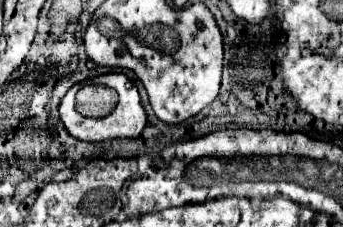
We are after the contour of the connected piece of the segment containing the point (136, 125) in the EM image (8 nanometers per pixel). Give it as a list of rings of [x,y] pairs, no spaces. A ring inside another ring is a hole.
[[[106,73],[106,75],[100,75],[100,77],[94,77],[94,79],[88,79],[88,83],[82,83],[82,85],[74,85],[60,101],[60,117],[62,117],[62,123],[64,127],[68,129],[68,133],[80,141],[104,141],[104,139],[116,139],[116,137],[140,137],[140,133],[144,131],[144,127],[148,125],[148,119],[146,119],[146,111],[140,103],[140,95],[138,95],[138,89],[136,85],[124,75],[124,73]],[[84,85],[108,85],[112,89],[118,91],[120,99],[118,99],[118,105],[116,109],[106,115],[106,117],[100,117],[100,119],[92,119],[92,117],[84,117],[82,113],[78,113],[76,109],[76,93],[84,87]]]

